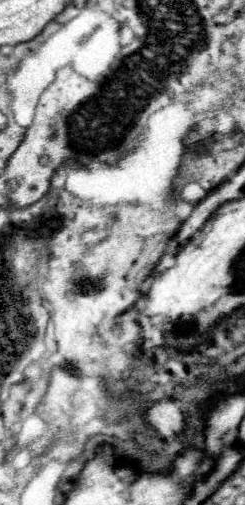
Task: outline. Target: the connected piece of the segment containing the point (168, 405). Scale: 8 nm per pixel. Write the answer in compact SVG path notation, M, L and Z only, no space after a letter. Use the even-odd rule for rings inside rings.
M169 399L155 401L143 413L143 421L149 427L153 427L159 435L163 435L165 439L173 439L185 427L185 415L183 415L183 411L173 401L169 401Z

